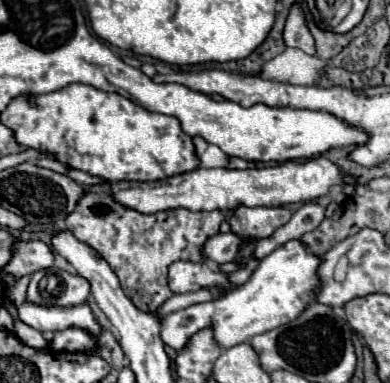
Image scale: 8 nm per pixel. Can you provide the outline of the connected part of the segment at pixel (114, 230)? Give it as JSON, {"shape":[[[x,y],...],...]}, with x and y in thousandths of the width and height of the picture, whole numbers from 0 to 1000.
{"shape":[[[282,478],[231,488],[226,504],[200,530],[200,546],[169,567],[169,598],[251,655],[251,666],[282,692],[282,702],[308,728],[318,765],[333,786],[374,812],[400,817],[410,796],[446,765],[431,744],[431,692],[477,676],[497,687],[523,687],[523,634],[559,614],[574,561],[564,551],[482,551],[441,546],[390,561],[364,561],[338,546],[318,546],[287,520]]]}

